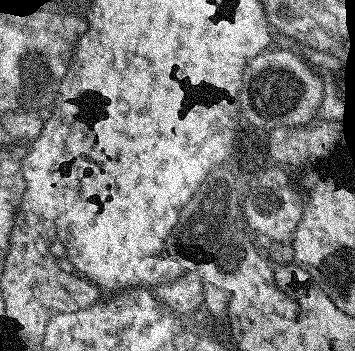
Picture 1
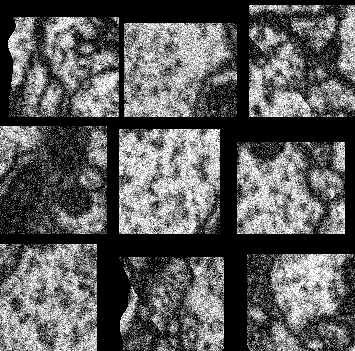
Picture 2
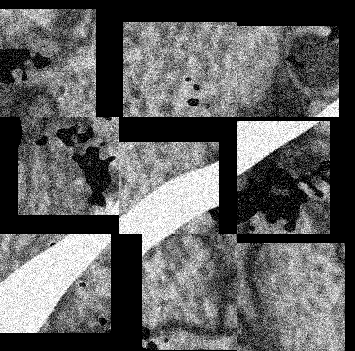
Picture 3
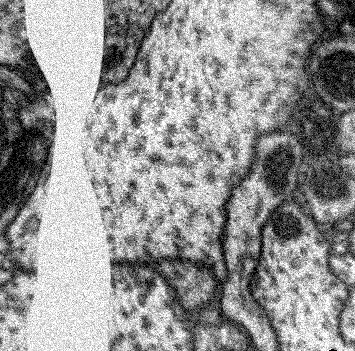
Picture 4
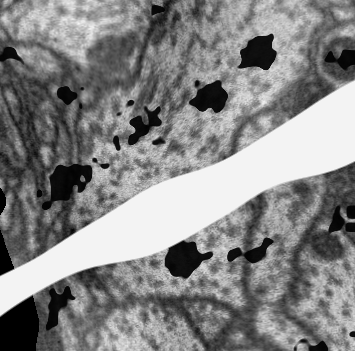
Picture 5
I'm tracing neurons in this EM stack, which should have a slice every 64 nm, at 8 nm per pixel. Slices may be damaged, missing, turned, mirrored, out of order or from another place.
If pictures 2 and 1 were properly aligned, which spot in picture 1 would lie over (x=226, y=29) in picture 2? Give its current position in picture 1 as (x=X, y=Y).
(x=256, y=15)

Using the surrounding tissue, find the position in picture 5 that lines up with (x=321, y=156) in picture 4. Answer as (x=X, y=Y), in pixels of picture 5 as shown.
(x=347, y=184)

